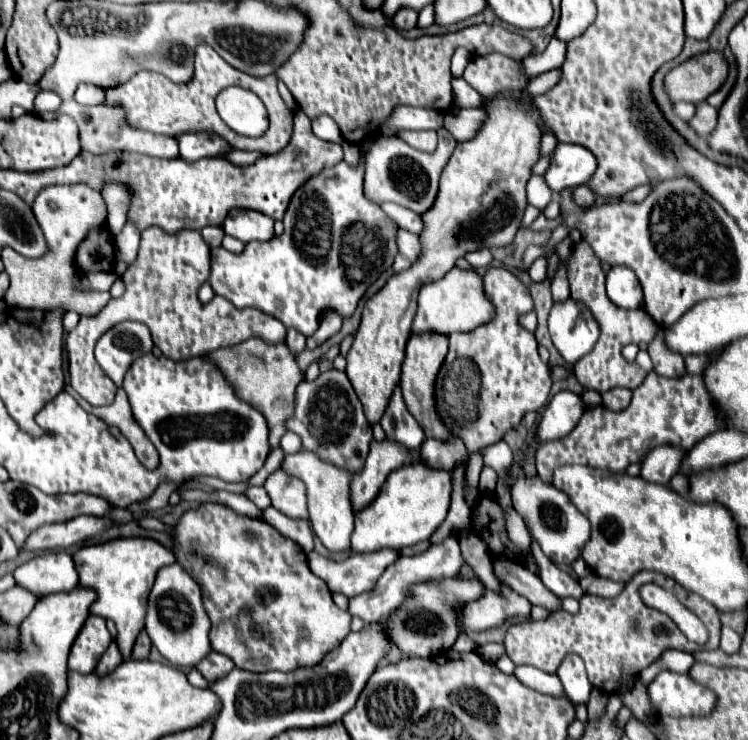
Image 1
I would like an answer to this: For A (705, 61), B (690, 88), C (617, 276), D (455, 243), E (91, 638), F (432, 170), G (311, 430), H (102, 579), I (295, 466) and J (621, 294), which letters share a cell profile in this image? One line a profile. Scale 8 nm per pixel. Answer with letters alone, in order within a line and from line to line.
A B
C J
D
E
F
G
H
I

